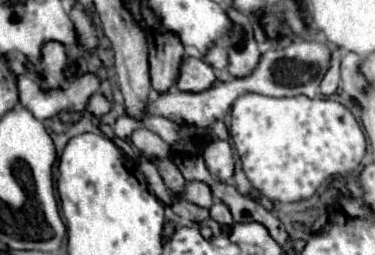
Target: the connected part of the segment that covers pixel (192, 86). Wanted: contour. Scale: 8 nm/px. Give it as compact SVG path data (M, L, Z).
M183 58L179 78L177 78L177 88L179 90L191 90L191 92L201 92L207 90L215 82L215 74L209 64L205 64L201 58Z

